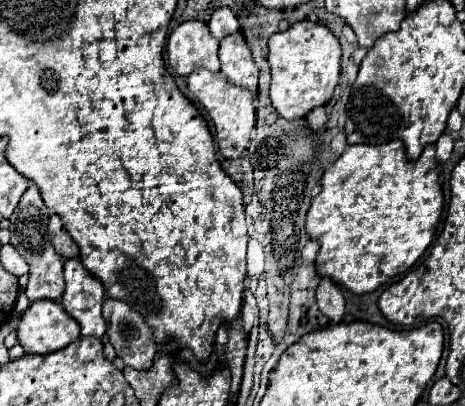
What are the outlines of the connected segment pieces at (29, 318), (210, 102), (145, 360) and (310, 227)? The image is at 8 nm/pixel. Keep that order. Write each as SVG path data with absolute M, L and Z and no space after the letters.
M56 301L32 303L18 325L18 343L26 353L46 355L68 347L80 337L80 325Z
M196 67L188 75L186 83L188 83L188 91L190 91L192 99L198 101L206 109L210 119L214 121L220 153L226 159L238 159L248 145L250 129L254 125L254 111L256 109L254 109L252 93L248 93L246 89L238 89L236 85L228 85L228 81L224 81L224 77L220 73L210 73L204 67Z
M116 299L104 301L102 317L108 325L106 333L116 355L136 371L148 371L154 363L156 347L152 345L152 337L148 337L148 325L144 325L144 319Z
M390 141L384 145L348 145L344 153L324 171L322 191L312 199L306 215L306 233L320 243L316 255L316 271L320 277L350 289L352 293L370 293L388 279L406 273L432 243L440 221L444 195L438 185L438 165L434 145L428 145L418 161L404 157L404 143Z

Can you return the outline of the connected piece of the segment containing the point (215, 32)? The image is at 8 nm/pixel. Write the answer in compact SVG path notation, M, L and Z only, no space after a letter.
M220 7L212 13L210 21L208 21L208 27L210 27L210 33L216 41L222 41L224 37L232 35L232 33L238 33L240 27L238 27L238 21L234 17L234 13L228 9L228 7Z

